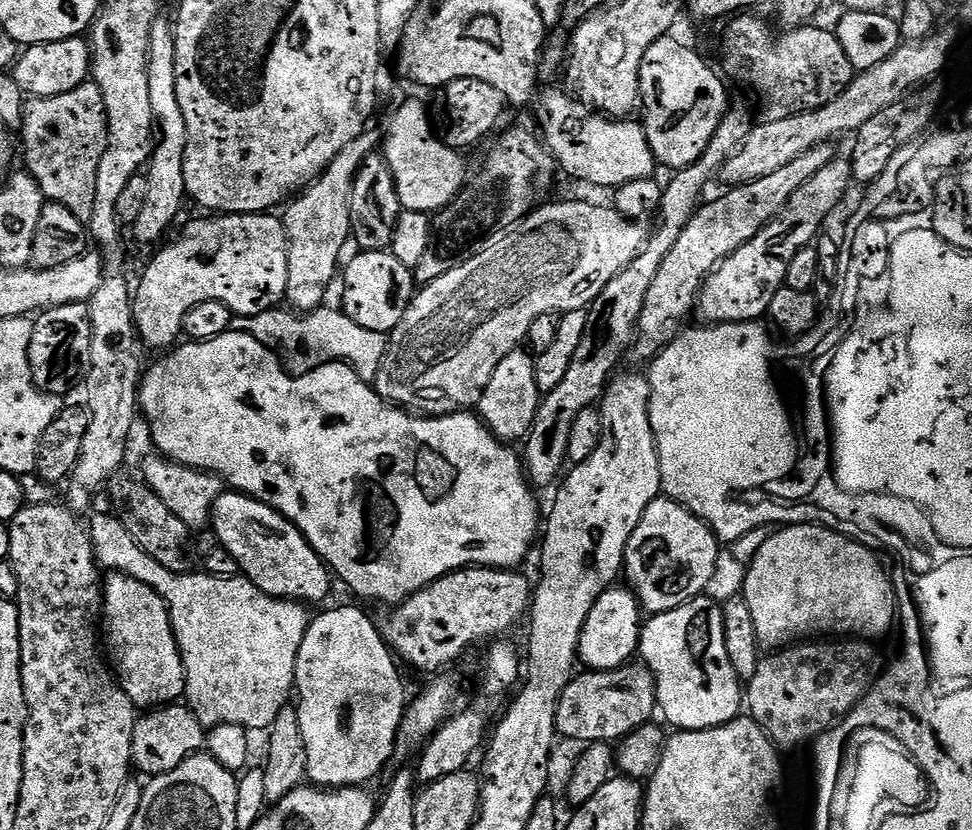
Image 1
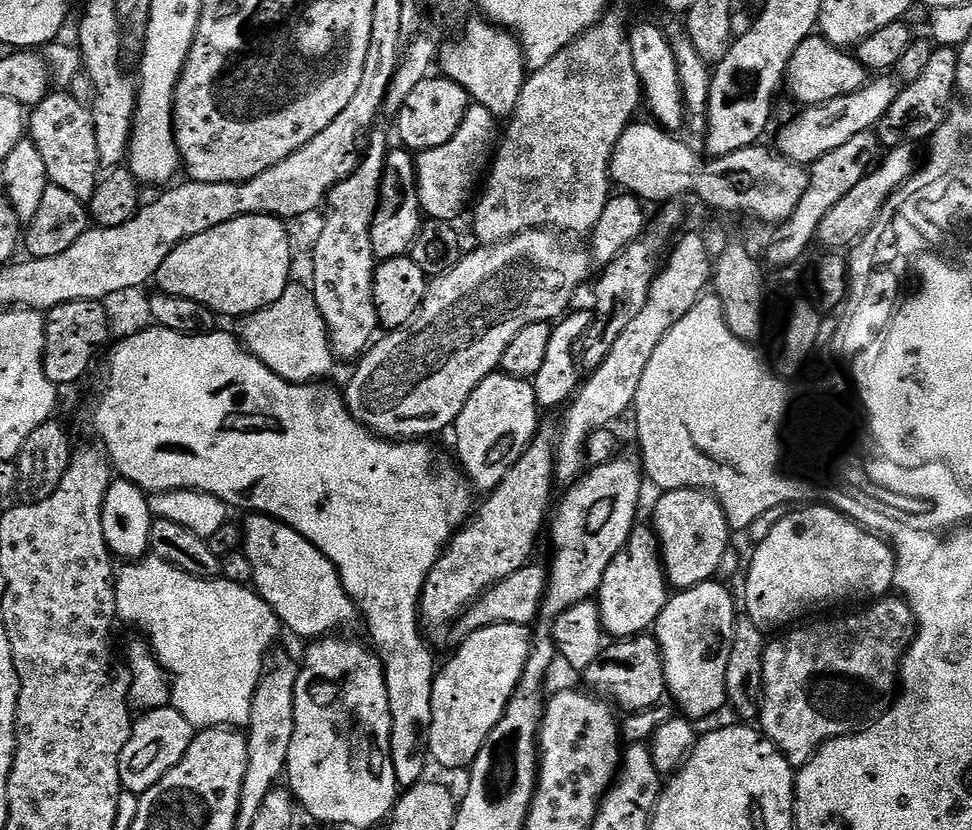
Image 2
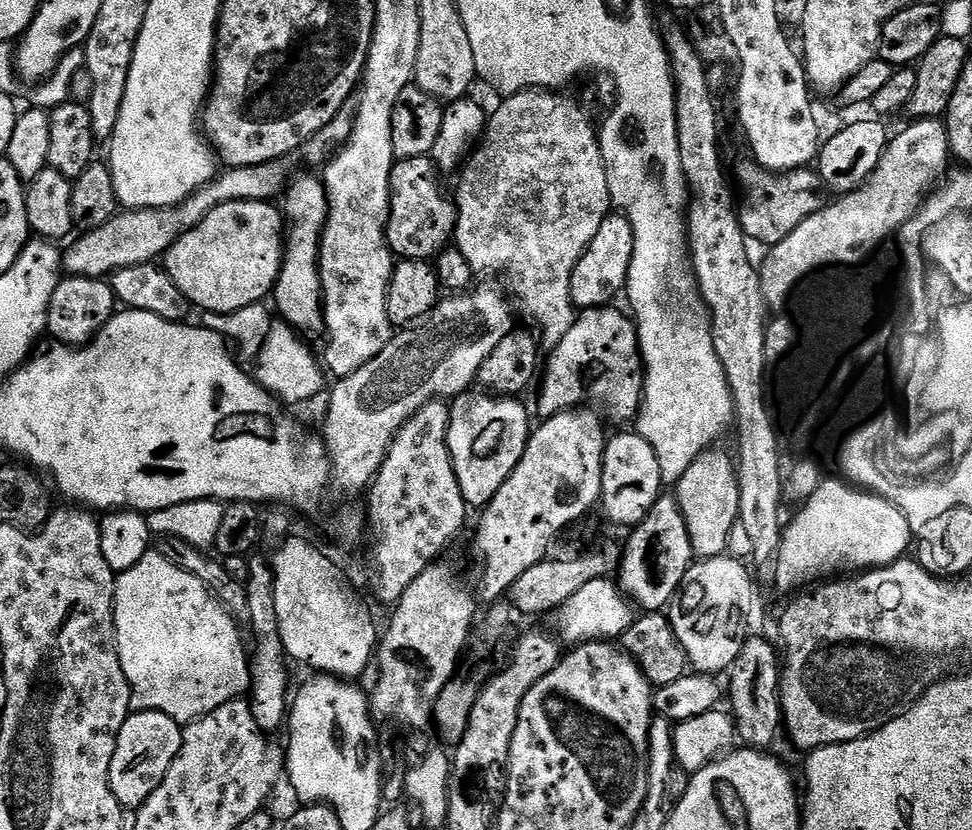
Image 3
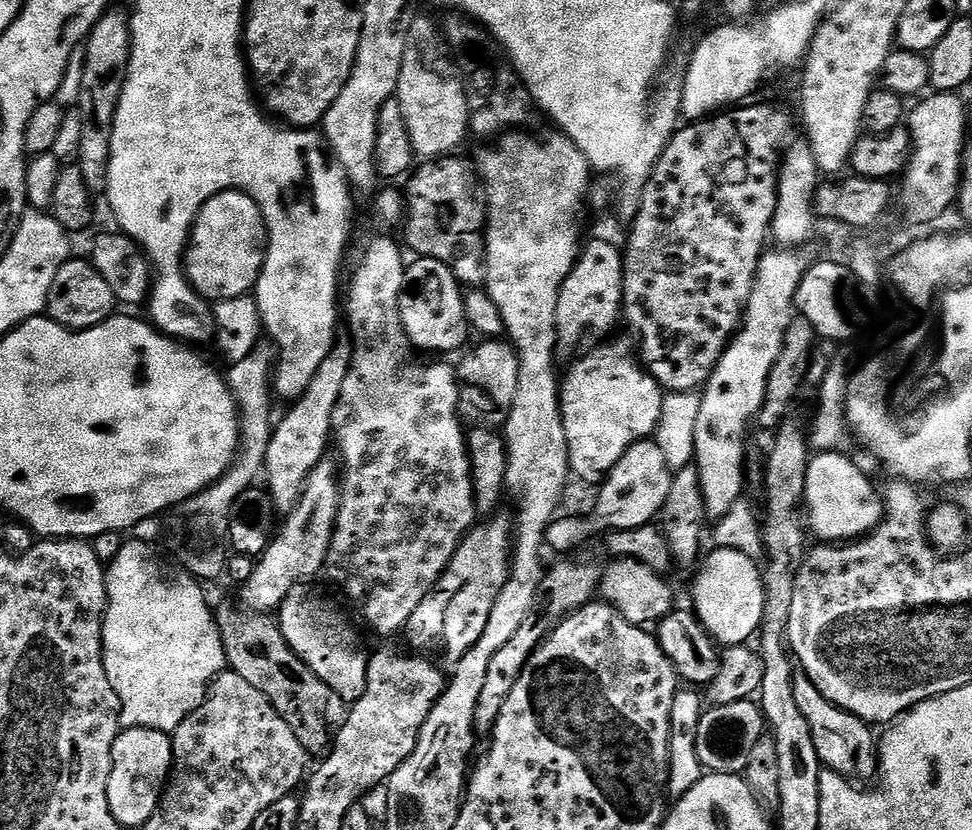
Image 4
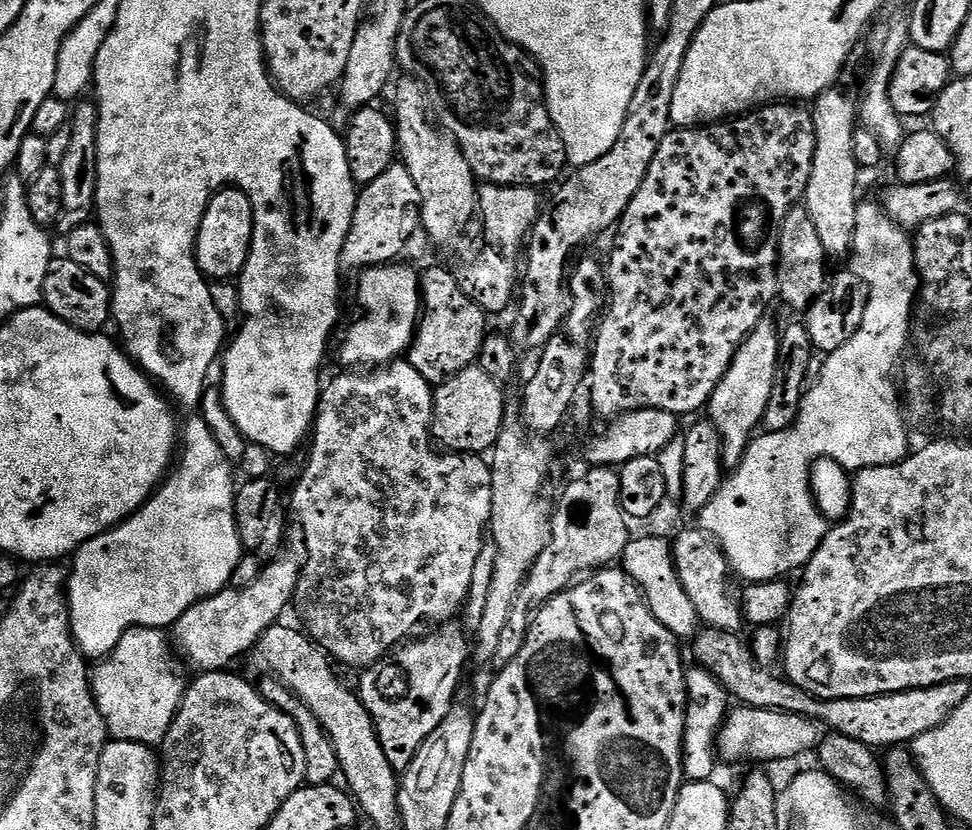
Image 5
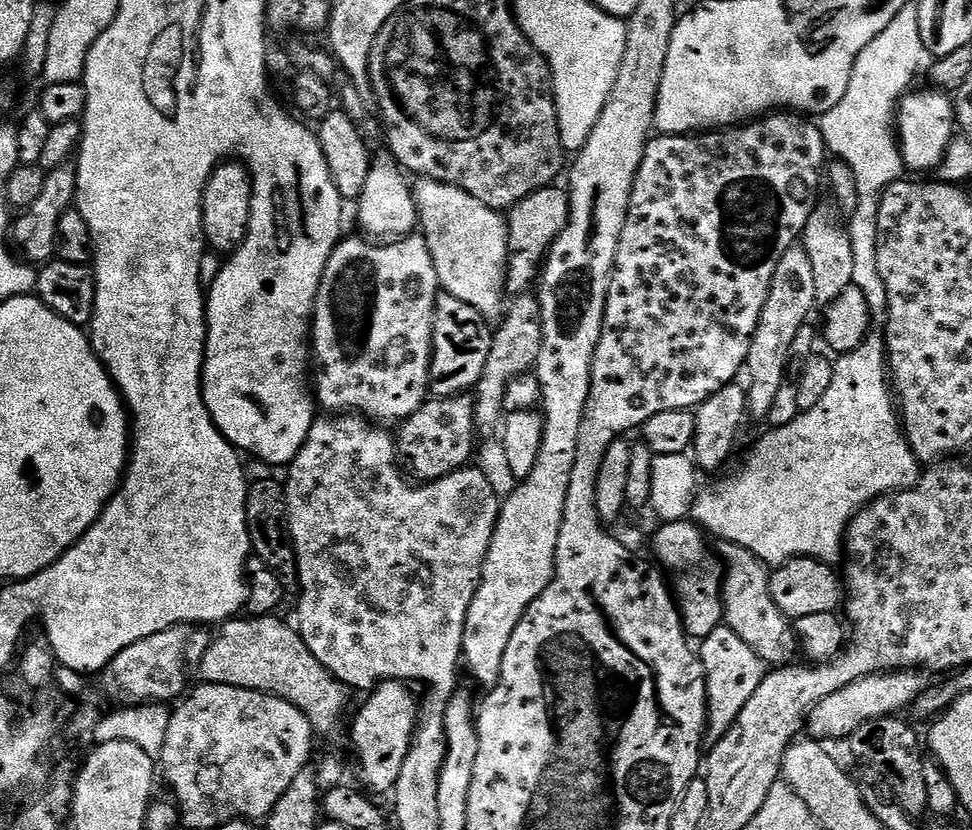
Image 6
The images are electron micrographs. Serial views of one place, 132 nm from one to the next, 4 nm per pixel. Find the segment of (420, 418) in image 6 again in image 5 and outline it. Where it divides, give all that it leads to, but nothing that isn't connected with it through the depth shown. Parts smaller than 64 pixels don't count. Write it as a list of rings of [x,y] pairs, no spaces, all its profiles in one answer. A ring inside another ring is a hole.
[[[479,366],[464,368],[458,374],[454,374],[444,383],[435,385],[432,401],[434,402],[434,414],[432,415],[432,439],[441,449],[449,453],[462,452],[465,454],[488,454],[495,448],[498,442],[498,434],[504,425],[504,392],[501,381],[495,380],[486,370]]]

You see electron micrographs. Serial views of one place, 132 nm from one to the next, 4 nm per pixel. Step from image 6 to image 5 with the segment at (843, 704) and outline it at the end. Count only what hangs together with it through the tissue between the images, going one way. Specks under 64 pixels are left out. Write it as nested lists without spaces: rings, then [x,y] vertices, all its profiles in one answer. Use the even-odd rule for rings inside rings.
[[[736,706],[729,711],[716,739],[716,754],[721,761],[736,764],[739,760],[792,760],[817,747],[822,728],[810,717],[777,712],[775,708]]]

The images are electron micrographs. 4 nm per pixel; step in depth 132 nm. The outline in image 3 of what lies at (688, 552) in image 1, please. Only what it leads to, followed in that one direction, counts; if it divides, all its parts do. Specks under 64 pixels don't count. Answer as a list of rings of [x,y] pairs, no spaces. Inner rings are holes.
[[[716,451],[703,452],[674,485],[674,495],[684,515],[692,551],[700,558],[725,555],[730,534],[738,527],[740,518],[737,465],[733,457],[731,460],[726,453]]]

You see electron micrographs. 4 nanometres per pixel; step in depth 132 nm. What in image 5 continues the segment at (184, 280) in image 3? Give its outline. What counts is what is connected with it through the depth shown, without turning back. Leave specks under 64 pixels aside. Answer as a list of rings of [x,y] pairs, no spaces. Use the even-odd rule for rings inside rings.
[[[221,188],[213,195],[198,230],[196,239],[196,264],[212,282],[228,282],[244,271],[248,255],[252,252],[254,214],[246,193],[238,188]]]

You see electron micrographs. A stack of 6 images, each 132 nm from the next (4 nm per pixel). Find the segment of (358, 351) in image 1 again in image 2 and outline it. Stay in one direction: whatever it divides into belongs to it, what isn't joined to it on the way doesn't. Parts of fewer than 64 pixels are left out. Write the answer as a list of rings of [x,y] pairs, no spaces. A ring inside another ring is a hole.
[[[289,283],[287,290],[261,312],[251,312],[239,321],[239,339],[245,348],[258,356],[263,364],[283,380],[292,384],[307,384],[325,379],[328,367],[334,364],[332,349],[328,347],[328,326],[318,308],[311,287],[307,283]]]

